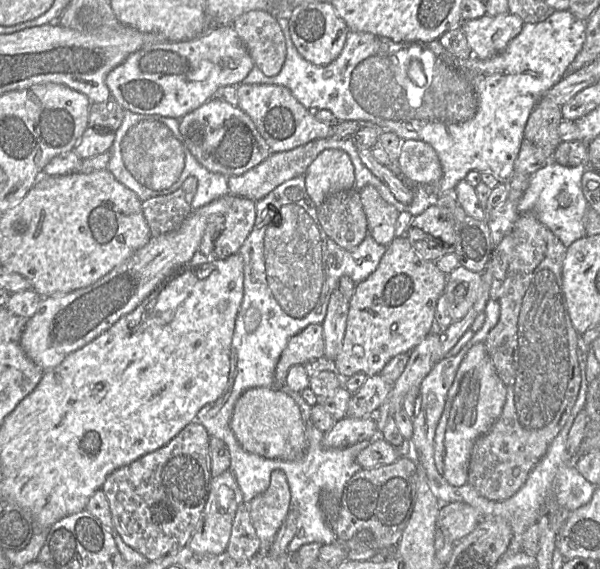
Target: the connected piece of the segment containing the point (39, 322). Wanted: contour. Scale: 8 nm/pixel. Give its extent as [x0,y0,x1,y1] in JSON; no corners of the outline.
[20,194,237,371]

